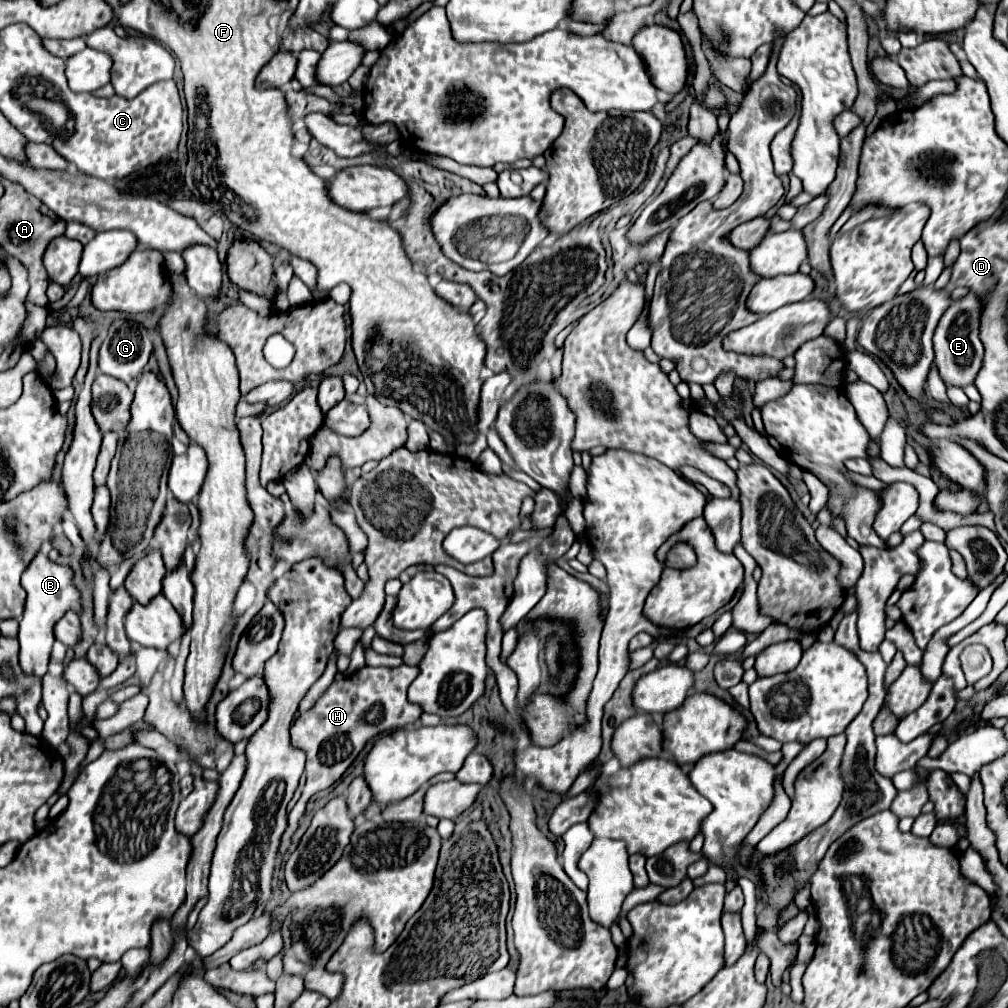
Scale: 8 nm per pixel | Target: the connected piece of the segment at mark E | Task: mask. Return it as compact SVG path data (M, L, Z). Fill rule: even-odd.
M968 292L960 300L952 300L950 308L940 318L938 328L934 332L934 350L940 376L944 378L946 384L956 384L964 388L976 380L984 356L984 344L980 340L980 318L982 318L982 300L974 292Z

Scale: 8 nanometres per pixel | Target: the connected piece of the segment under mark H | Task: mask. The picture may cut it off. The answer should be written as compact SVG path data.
M402 664L398 668L368 668L368 666L364 666L350 678L336 678L332 682L332 686L318 698L318 702L310 710L300 712L296 716L294 724L290 726L290 740L292 740L294 748L304 750L304 754L306 754L306 766L304 766L306 786L302 790L300 800L308 802L308 798L312 794L332 786L344 774L344 770L354 762L354 758L366 746L368 740L372 740L380 734L386 734L390 730L414 724L420 718L422 708L418 708L418 704L412 704L406 700L406 690L416 676L418 676L418 666L406 666L406 664Z

